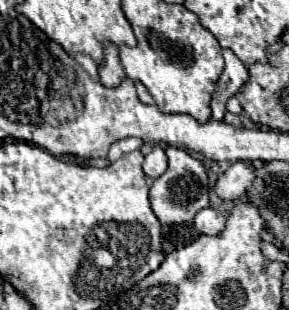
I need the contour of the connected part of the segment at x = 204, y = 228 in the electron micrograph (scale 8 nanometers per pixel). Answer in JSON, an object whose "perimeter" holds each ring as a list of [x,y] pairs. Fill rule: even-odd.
{"perimeter":[[[201,209],[197,215],[195,215],[195,221],[193,221],[195,229],[203,235],[219,235],[225,227],[225,217],[217,211],[217,209]]]}

